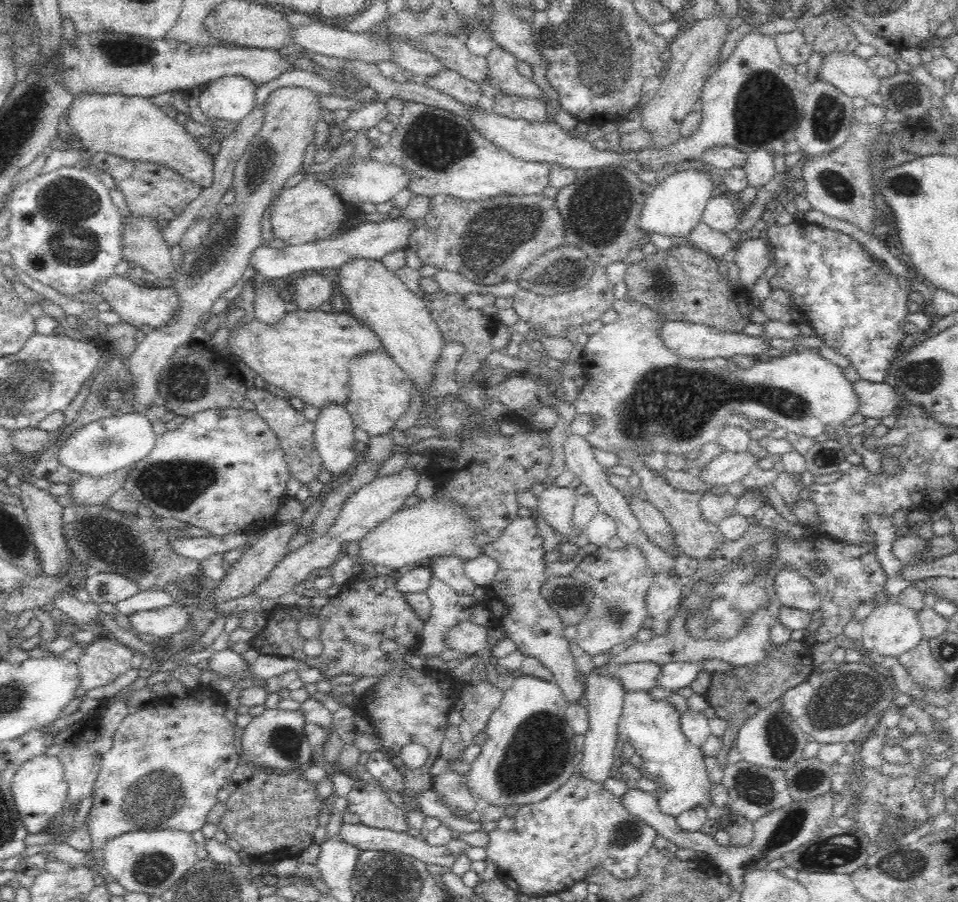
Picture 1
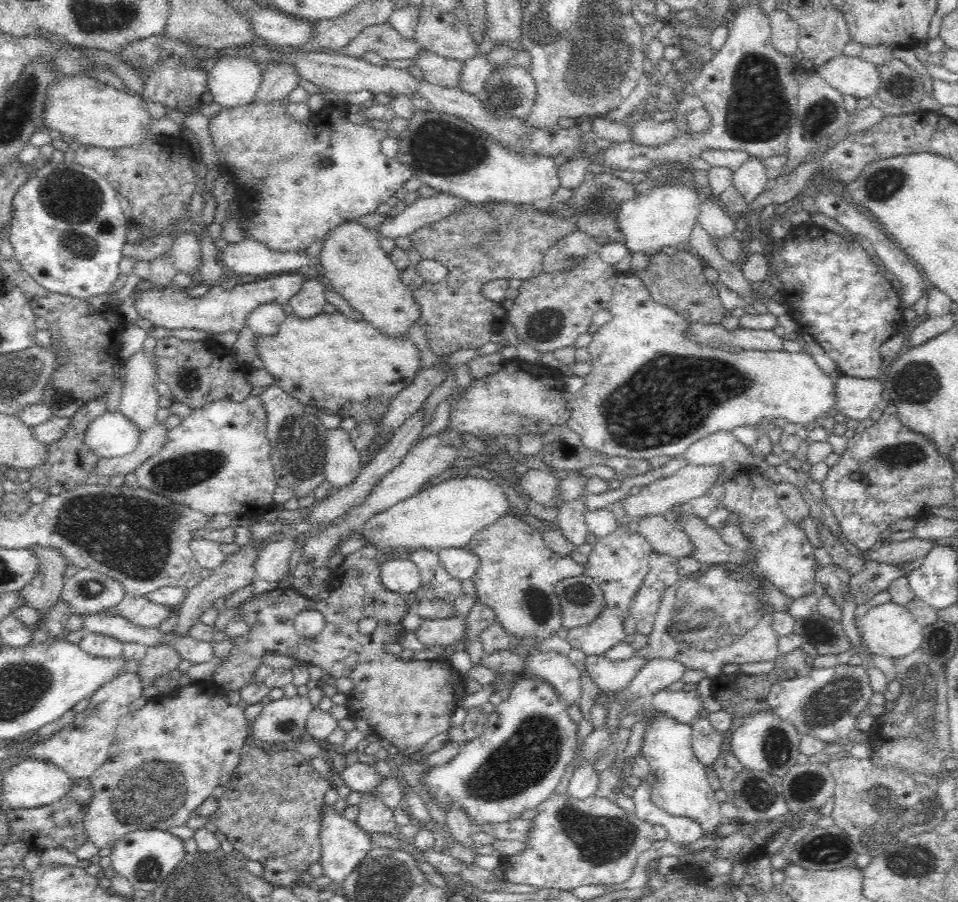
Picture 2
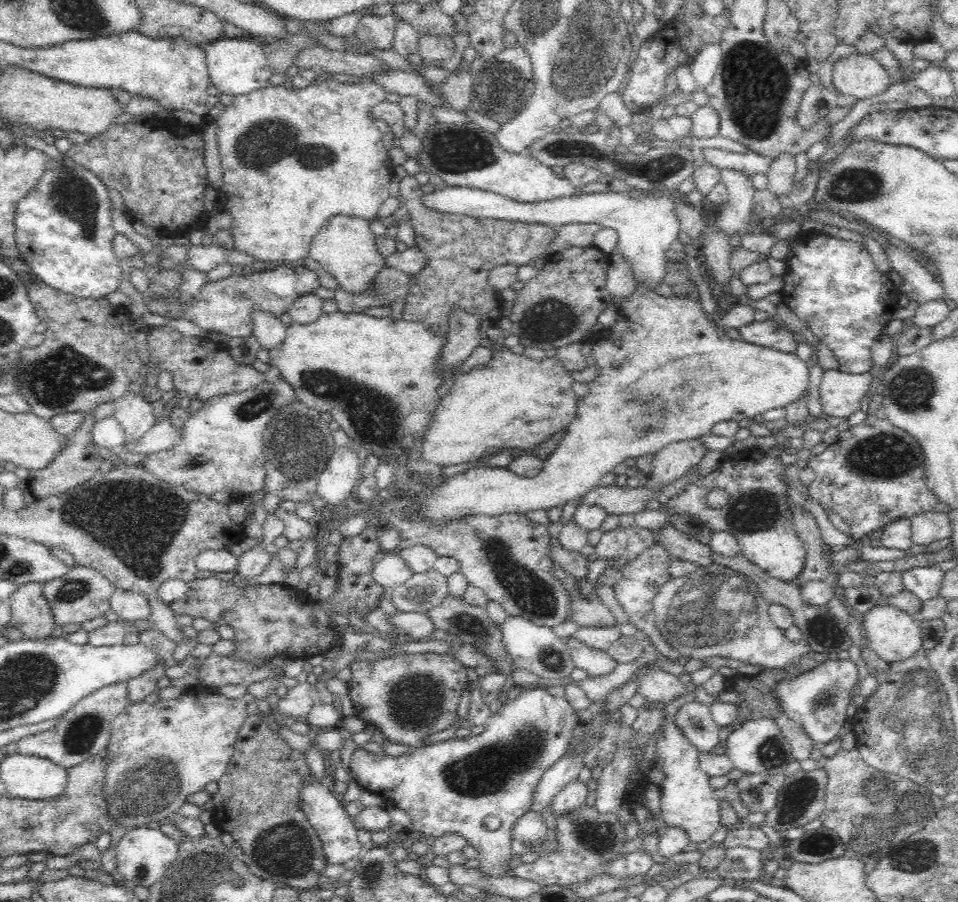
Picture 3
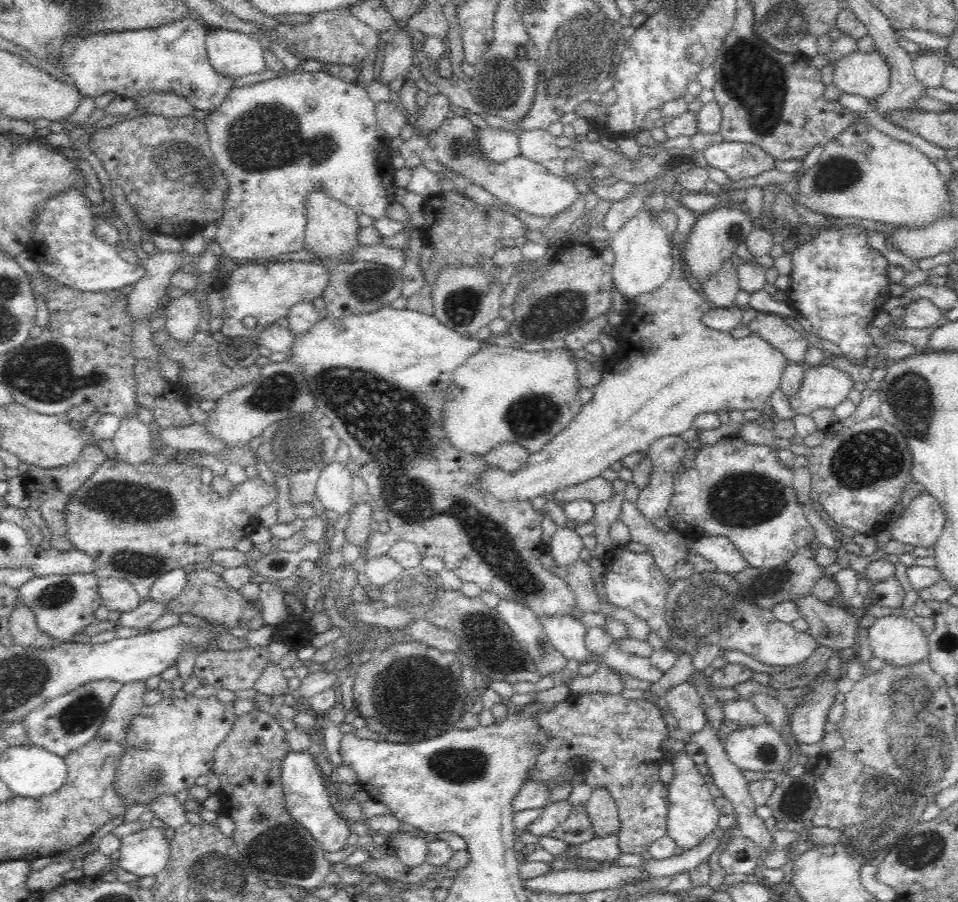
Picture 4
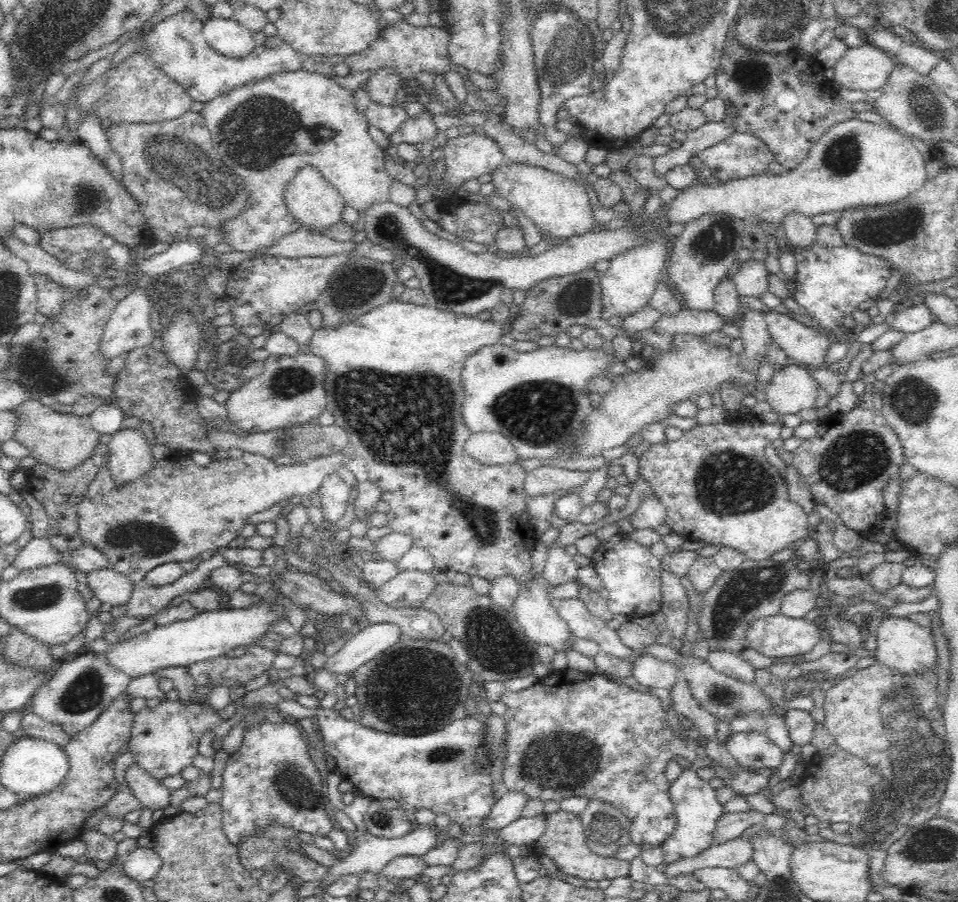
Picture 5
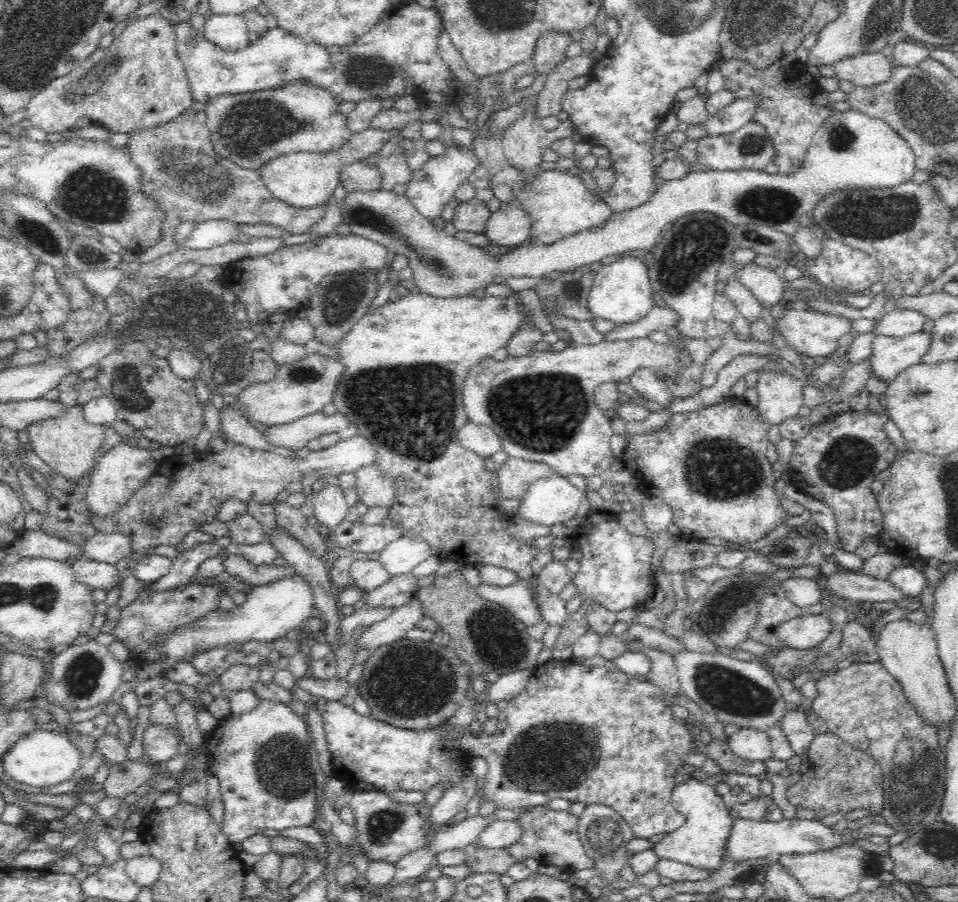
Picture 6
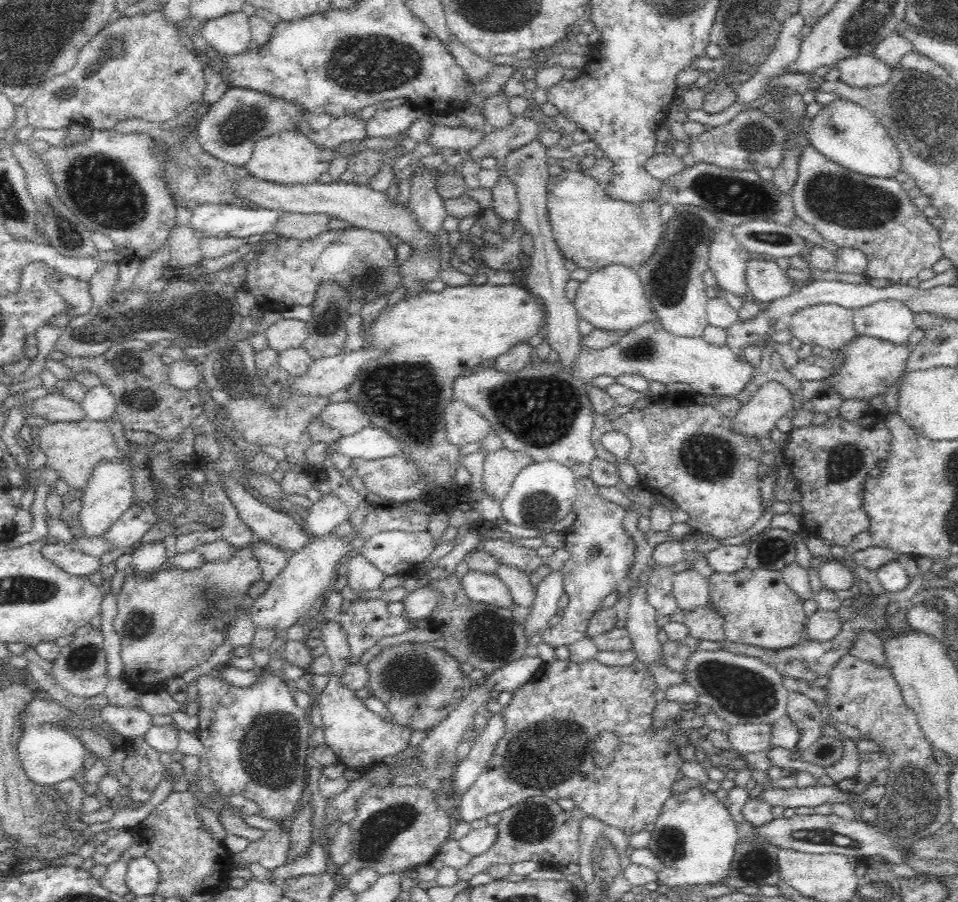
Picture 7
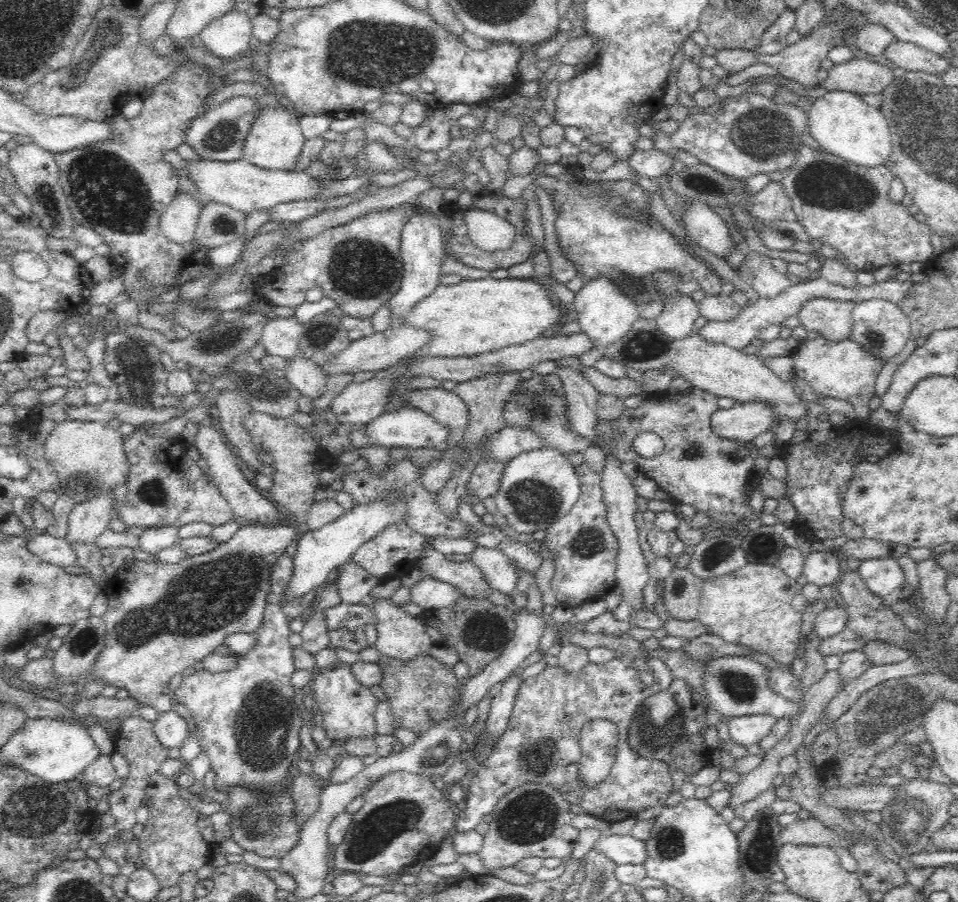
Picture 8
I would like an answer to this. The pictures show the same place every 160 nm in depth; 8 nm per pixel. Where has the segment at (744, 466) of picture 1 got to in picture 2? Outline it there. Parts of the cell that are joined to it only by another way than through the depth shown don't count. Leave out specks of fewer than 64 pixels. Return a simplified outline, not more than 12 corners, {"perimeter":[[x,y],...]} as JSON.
{"perimeter":[[692,463],[625,496],[627,516],[669,514],[707,493],[722,465]]}

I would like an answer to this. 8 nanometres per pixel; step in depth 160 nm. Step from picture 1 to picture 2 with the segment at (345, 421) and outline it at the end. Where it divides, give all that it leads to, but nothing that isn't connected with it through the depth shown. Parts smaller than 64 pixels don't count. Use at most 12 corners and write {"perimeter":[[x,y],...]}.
{"perimeter":[[341,426],[326,430],[323,474],[336,488],[361,472],[363,453]]}

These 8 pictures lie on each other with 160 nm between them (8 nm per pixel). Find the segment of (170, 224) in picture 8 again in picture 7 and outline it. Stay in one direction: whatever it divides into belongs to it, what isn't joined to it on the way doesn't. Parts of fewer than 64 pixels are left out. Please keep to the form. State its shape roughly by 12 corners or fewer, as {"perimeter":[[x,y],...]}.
{"perimeter":[[191,224],[173,227],[171,270],[198,265],[203,255]]}

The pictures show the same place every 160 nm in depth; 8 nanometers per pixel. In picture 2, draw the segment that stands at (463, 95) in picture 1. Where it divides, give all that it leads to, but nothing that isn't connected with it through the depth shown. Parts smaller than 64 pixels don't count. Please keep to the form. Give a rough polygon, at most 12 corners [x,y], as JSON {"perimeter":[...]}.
{"perimeter":[[422,50],[424,81],[461,90],[462,63]]}

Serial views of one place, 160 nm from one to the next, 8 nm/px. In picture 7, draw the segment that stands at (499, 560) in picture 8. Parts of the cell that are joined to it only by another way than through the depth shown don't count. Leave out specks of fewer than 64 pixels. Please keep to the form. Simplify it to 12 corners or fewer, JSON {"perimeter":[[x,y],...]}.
{"perimeter":[[499,563],[496,575],[515,604],[533,607],[537,586],[528,573]]}

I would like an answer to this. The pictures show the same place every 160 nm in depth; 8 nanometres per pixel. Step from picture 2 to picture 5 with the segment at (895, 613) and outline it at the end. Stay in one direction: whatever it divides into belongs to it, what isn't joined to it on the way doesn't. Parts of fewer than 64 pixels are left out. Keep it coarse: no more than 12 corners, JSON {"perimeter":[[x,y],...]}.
{"perimeter":[[882,616],[878,663],[904,675],[935,668],[931,629]]}

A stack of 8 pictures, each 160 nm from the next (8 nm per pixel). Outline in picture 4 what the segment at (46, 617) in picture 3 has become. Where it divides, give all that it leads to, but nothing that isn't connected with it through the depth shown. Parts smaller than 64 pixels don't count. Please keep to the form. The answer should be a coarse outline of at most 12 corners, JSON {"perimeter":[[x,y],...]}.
{"perimeter":[[19,600],[10,616],[13,644],[41,648],[54,642],[37,627],[35,612]]}

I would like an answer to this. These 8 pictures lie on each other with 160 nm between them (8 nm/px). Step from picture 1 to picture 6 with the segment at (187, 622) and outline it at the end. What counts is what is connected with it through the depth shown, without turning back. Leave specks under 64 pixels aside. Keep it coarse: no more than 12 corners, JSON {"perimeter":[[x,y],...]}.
{"perimeter":[[80,558],[76,581],[106,594],[122,580],[116,565]]}

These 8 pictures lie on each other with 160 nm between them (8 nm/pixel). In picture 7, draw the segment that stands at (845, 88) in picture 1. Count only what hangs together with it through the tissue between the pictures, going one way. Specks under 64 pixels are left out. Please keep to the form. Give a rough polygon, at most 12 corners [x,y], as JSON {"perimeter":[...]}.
{"perimeter":[[872,55],[837,62],[839,80],[854,88],[880,86],[893,67]]}

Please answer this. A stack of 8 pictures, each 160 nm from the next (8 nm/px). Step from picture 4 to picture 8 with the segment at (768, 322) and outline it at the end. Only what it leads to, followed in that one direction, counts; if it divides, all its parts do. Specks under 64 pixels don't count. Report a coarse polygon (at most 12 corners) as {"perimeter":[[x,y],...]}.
{"perimeter":[[817,298],[797,316],[806,332],[850,338],[853,302]]}

